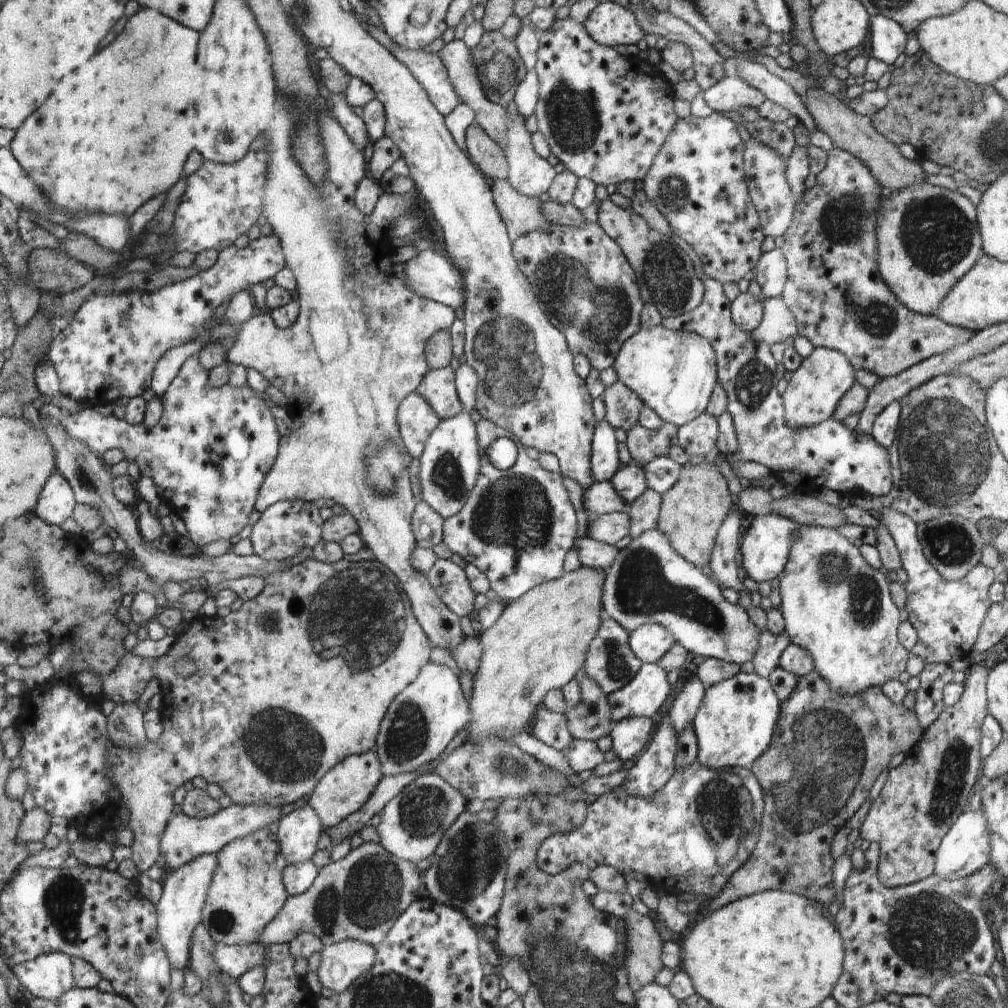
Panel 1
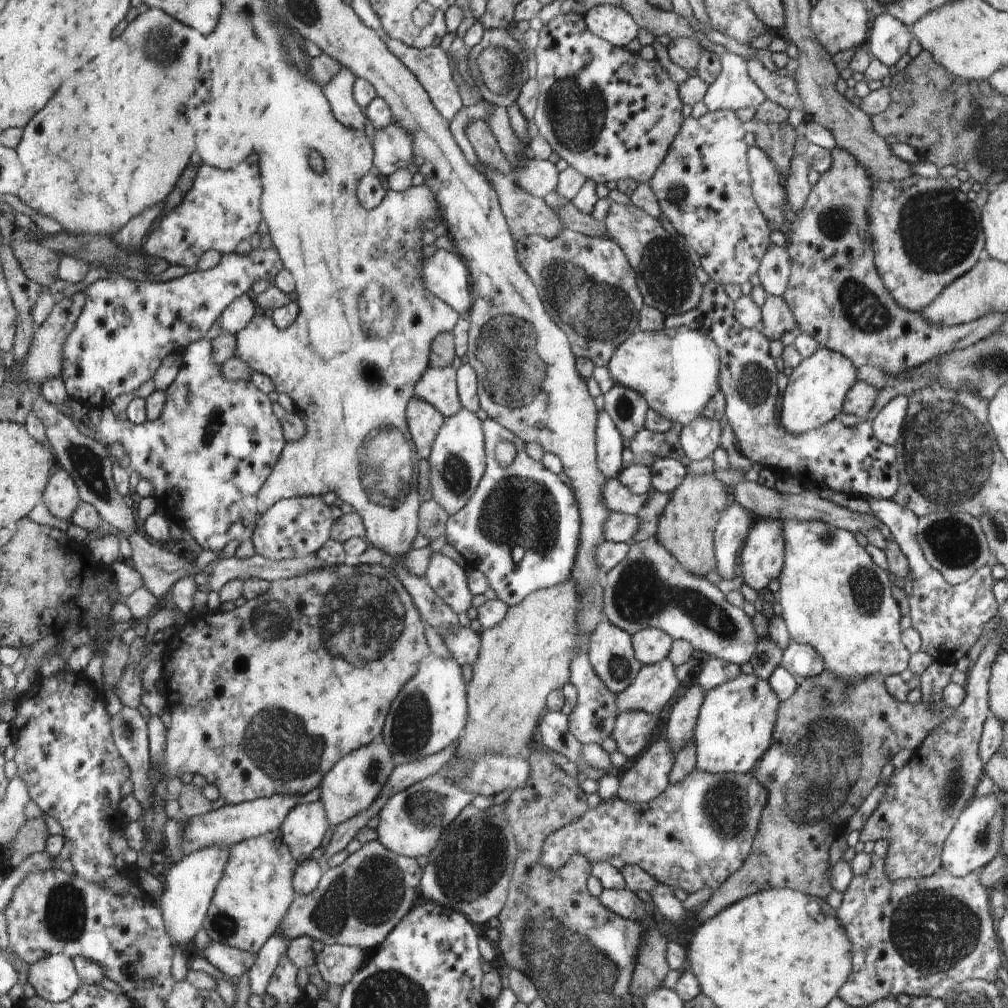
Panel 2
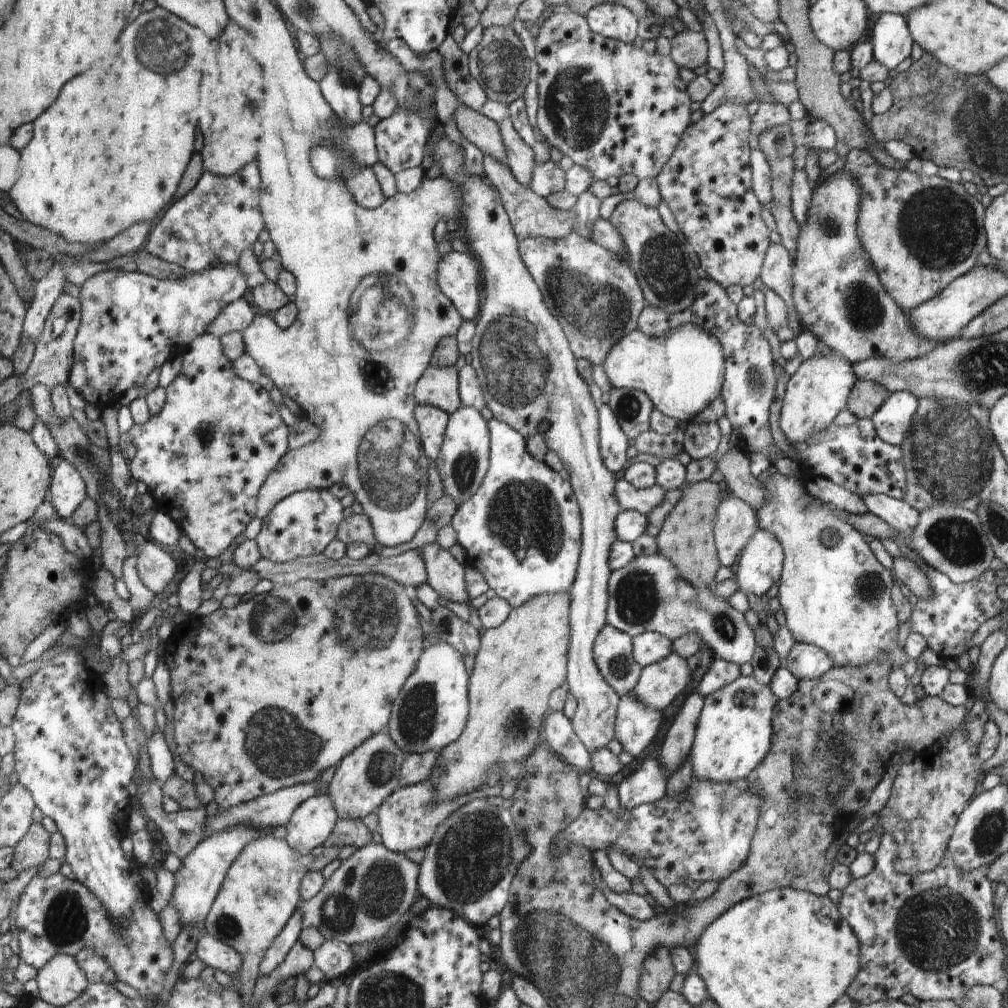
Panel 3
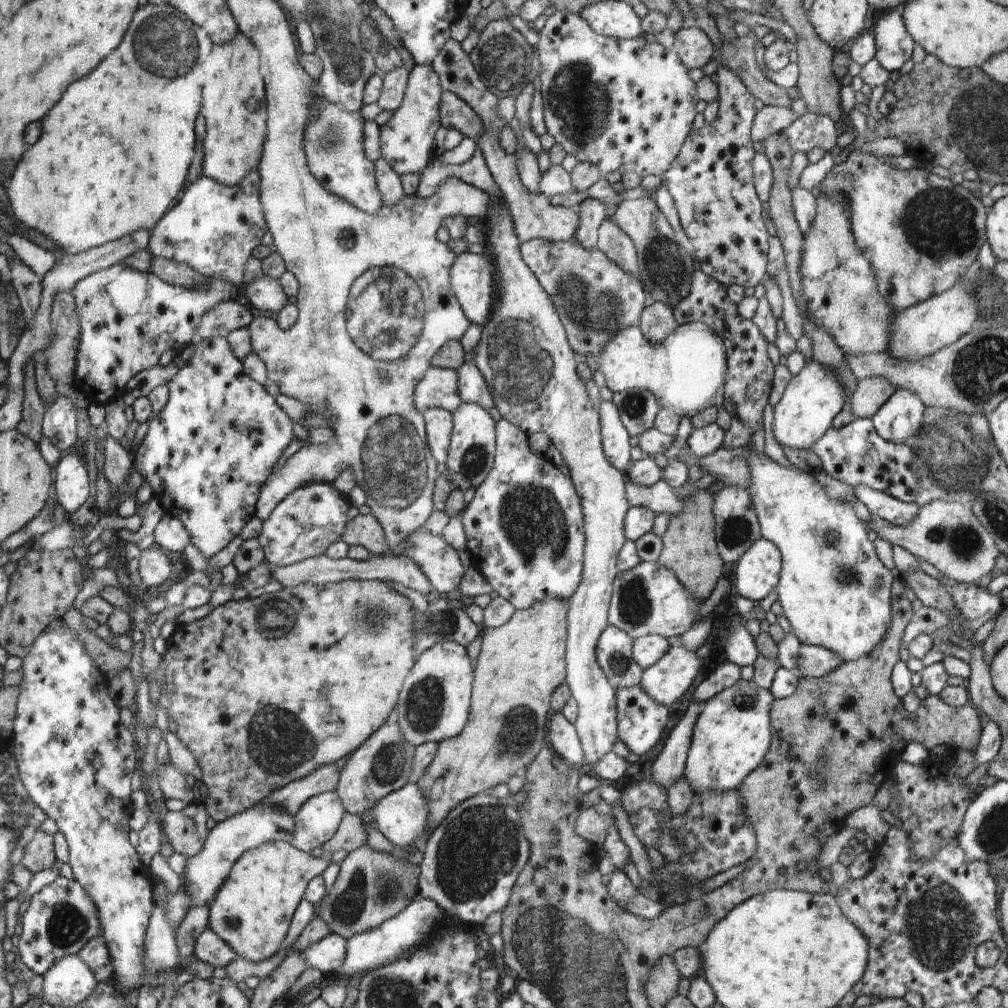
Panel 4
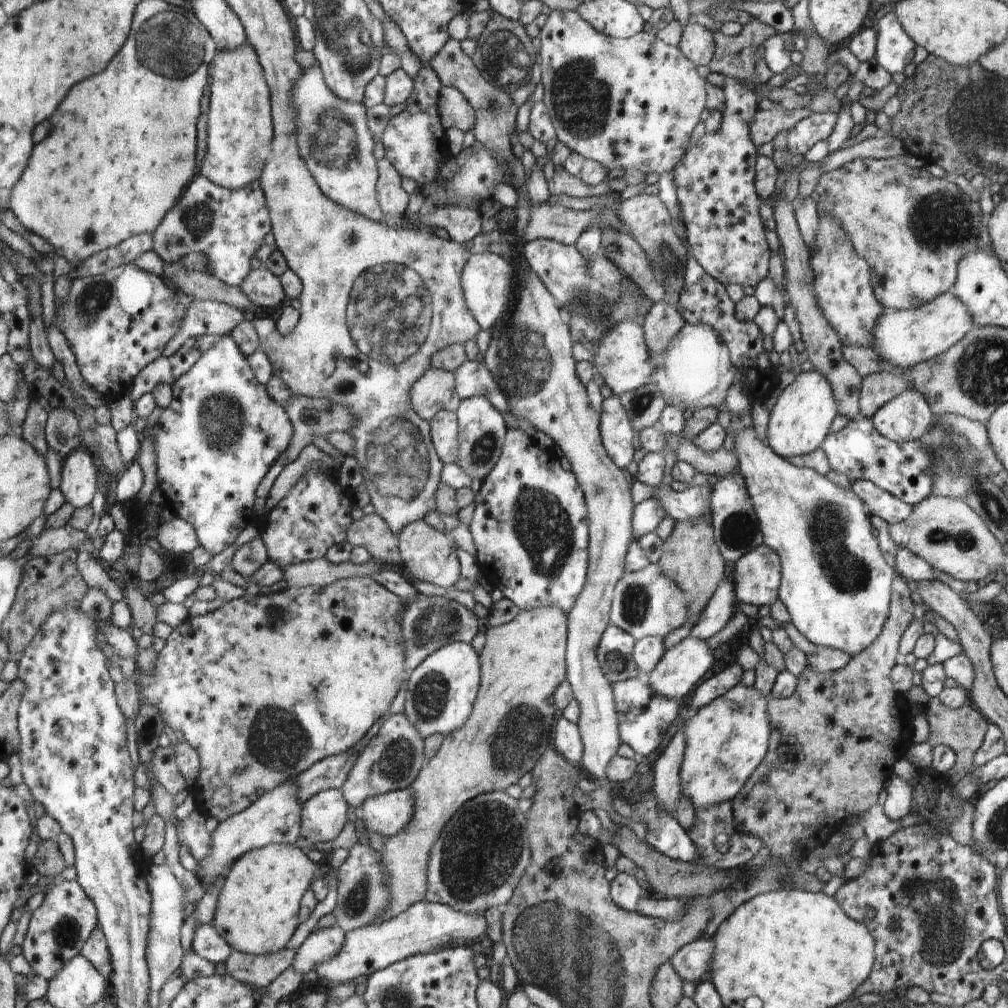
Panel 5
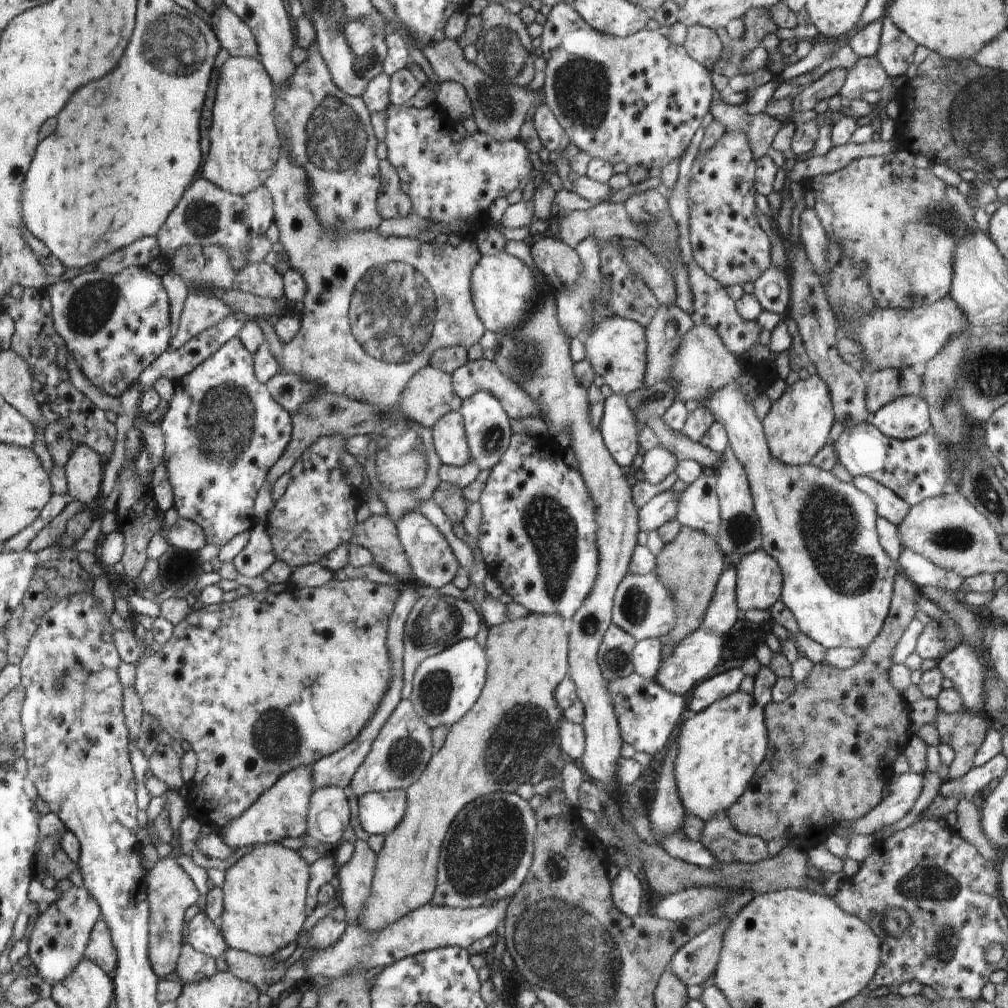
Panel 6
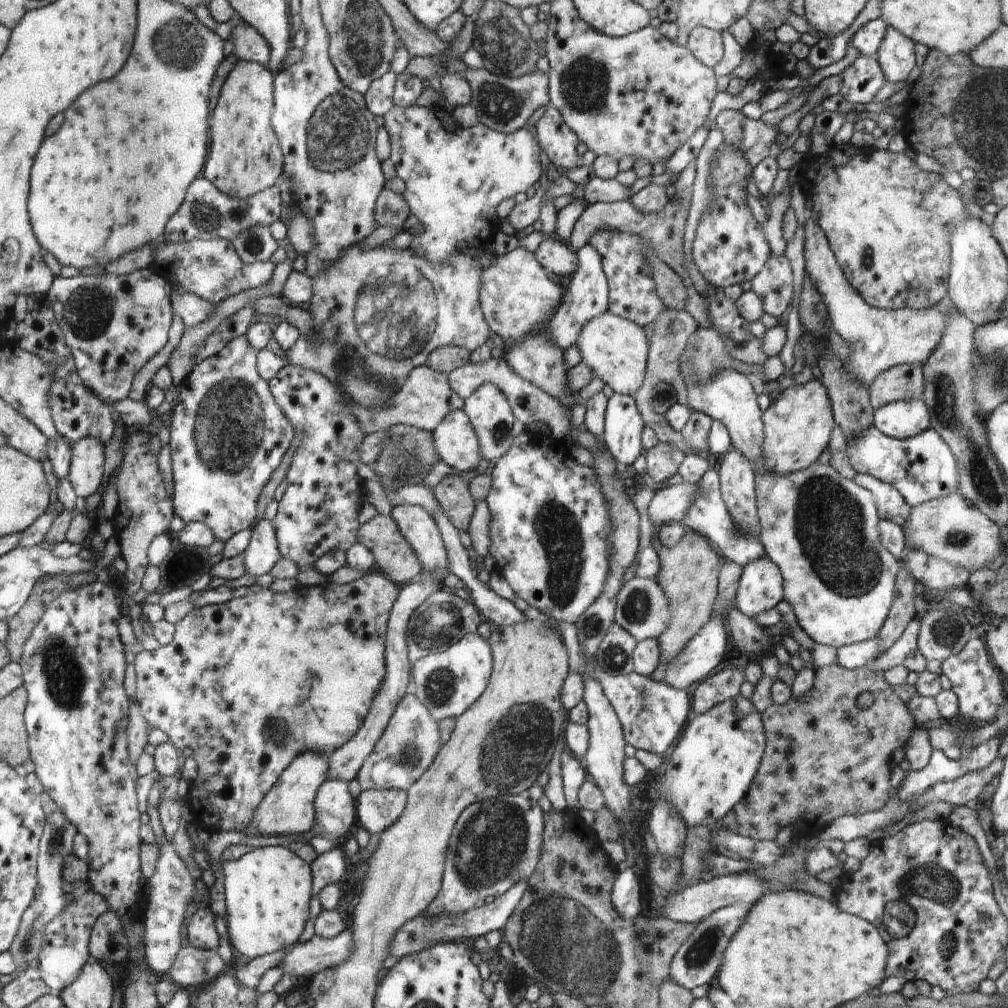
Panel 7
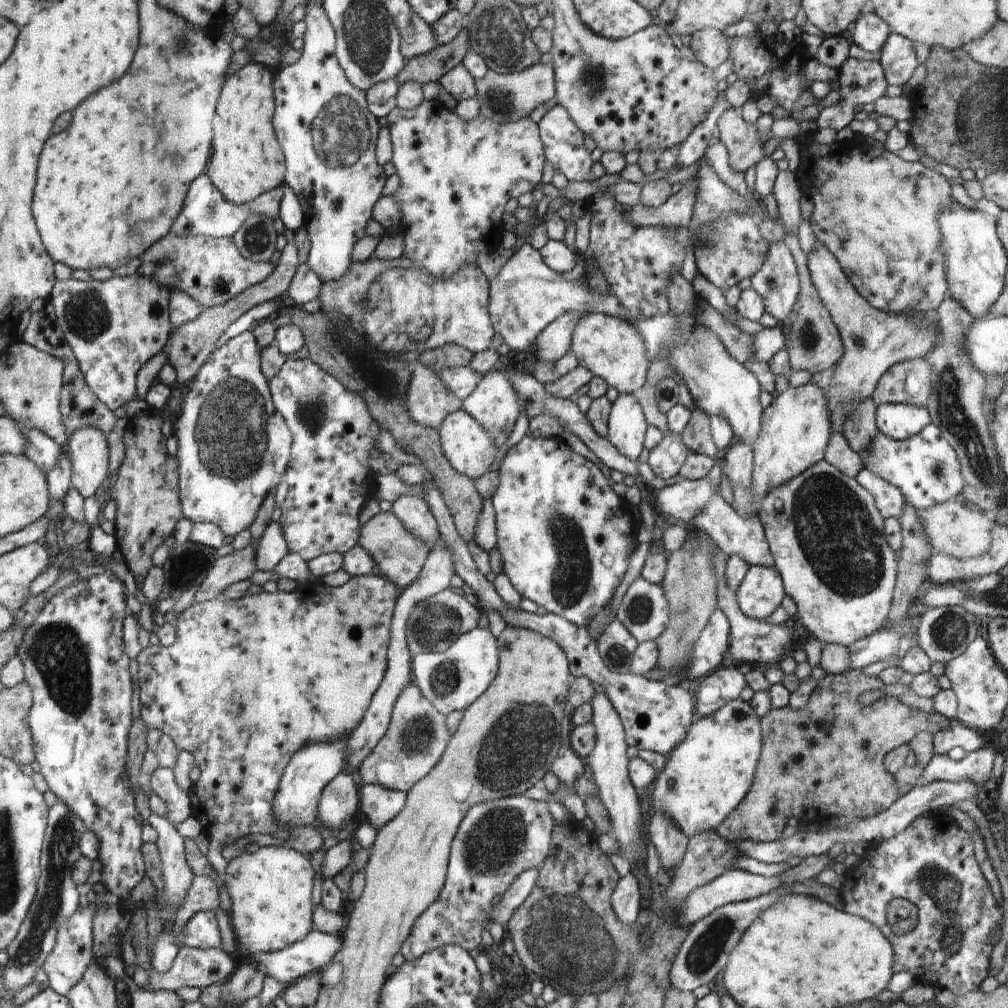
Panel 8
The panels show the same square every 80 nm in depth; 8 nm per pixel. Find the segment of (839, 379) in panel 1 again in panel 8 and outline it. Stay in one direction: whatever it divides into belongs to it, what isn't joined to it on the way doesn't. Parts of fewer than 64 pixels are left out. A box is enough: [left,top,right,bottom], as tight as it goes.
[750,381,832,509]

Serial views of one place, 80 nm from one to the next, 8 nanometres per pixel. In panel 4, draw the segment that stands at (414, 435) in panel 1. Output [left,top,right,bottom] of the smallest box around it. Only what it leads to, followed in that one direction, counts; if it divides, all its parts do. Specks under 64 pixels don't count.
[423,408,453,471]

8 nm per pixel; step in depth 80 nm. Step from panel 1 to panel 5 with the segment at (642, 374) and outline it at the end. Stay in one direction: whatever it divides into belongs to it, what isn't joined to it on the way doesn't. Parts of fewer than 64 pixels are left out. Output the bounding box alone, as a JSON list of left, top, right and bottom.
[591,322,737,422]

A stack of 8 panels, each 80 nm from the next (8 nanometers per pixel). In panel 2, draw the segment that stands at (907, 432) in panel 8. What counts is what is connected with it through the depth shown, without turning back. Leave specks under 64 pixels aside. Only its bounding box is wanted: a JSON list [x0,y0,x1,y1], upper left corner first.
[873,395,909,445]

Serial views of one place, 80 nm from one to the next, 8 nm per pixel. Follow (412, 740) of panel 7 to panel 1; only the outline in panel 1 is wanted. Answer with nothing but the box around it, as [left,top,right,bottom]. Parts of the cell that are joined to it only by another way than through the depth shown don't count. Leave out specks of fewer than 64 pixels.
[307,748,384,831]

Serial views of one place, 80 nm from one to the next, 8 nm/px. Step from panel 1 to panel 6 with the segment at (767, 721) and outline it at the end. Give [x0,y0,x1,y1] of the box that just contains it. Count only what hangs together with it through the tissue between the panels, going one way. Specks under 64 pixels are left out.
[674,690,769,822]

